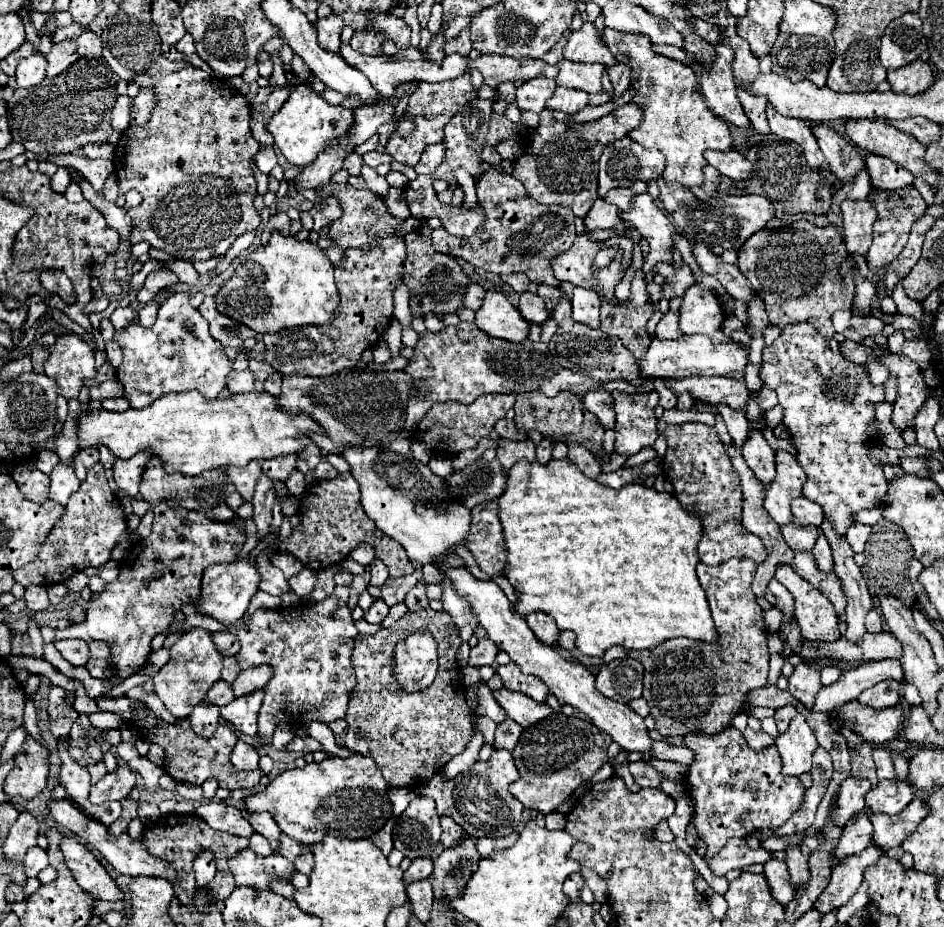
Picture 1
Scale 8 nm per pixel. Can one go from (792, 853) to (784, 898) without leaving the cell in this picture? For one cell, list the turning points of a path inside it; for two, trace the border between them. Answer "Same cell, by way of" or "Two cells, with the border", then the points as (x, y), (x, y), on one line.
Two cells, with the border (786, 862), (790, 874), (792, 887), (795, 887), (796, 891)

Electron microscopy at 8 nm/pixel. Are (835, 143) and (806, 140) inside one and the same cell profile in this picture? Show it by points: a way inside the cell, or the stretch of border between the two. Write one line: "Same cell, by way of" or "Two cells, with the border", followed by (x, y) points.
Two cells, with the border (813, 124), (812, 129), (815, 133), (815, 136), (817, 137), (819, 148), (823, 153), (824, 159), (827, 161), (828, 167), (830, 168), (829, 173)

